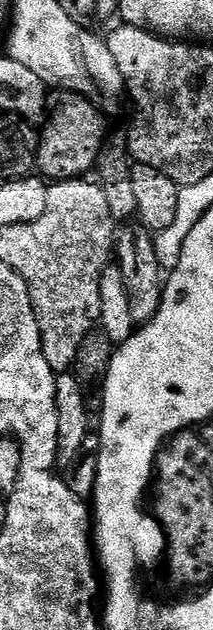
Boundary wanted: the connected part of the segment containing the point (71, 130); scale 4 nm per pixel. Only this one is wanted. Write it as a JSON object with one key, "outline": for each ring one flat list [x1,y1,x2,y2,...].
{"outline":[[64,91,59,97,61,101,52,109,50,131,43,135,35,156,37,170,52,181,73,180,89,174,86,172,95,168,108,141,107,118,101,110,74,93]]}

